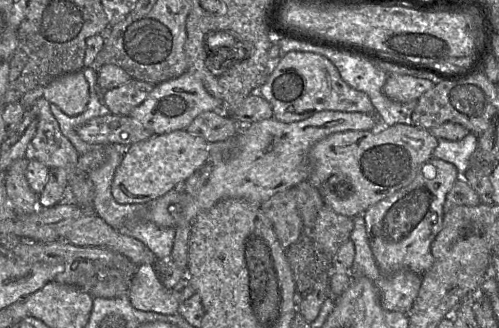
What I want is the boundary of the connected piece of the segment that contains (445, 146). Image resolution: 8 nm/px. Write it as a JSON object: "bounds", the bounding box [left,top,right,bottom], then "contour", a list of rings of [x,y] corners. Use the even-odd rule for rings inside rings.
{"bounds":[433,133,478,175],"contour":[[[469,133],[458,141],[438,139],[438,145],[433,151],[433,156],[452,163],[457,168],[459,175],[463,175],[469,169],[470,156],[478,145],[478,137]]]}

